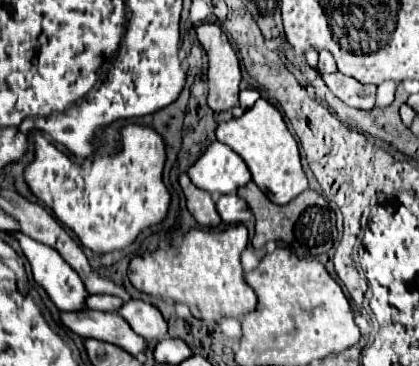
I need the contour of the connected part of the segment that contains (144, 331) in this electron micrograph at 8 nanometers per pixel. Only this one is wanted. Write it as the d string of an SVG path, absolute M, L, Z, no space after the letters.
M132 299L132 301L124 303L118 313L130 323L130 327L140 337L144 337L152 345L156 341L160 341L160 337L168 335L168 323L152 303Z

